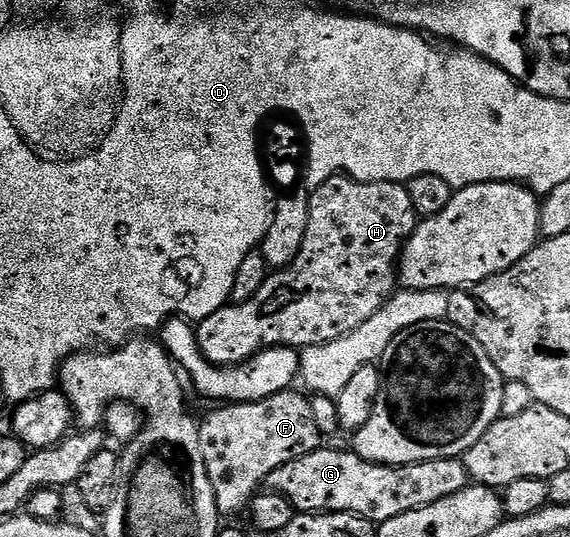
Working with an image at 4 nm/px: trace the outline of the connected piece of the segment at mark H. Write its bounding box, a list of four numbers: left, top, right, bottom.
[195,176,418,366]

